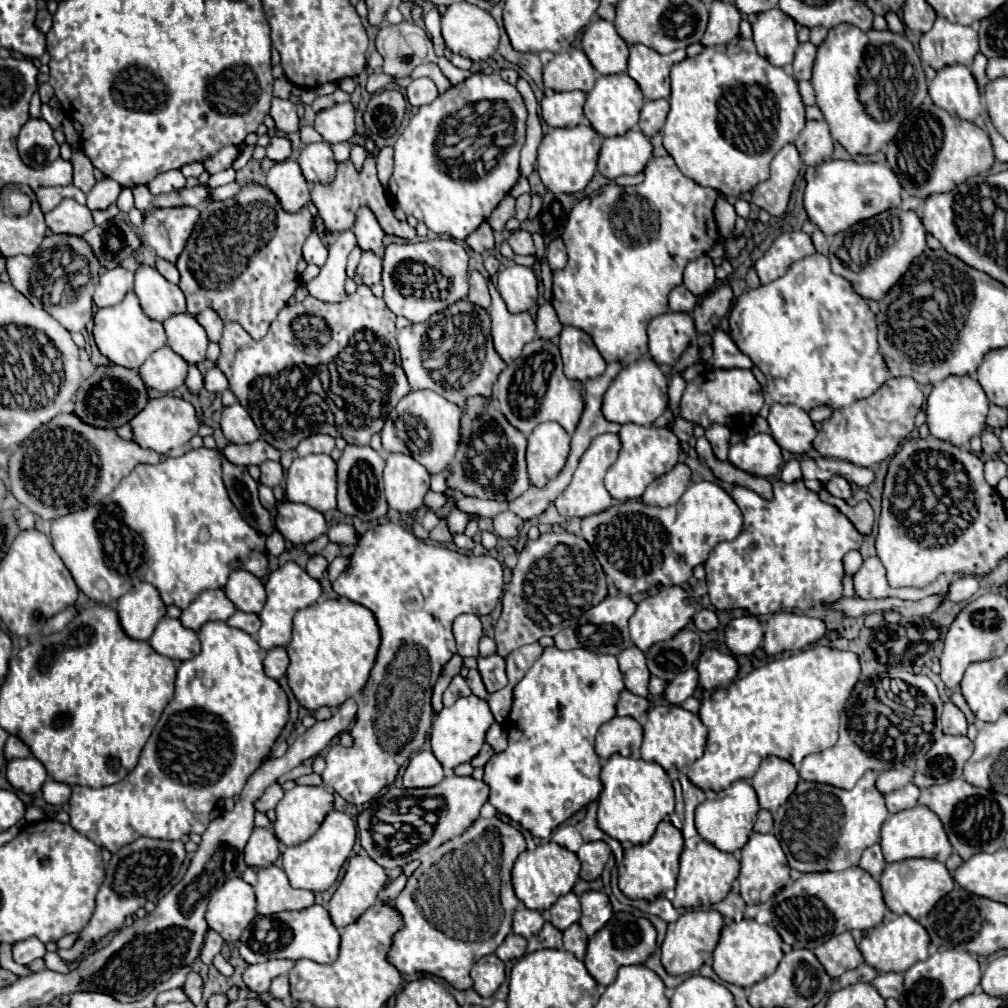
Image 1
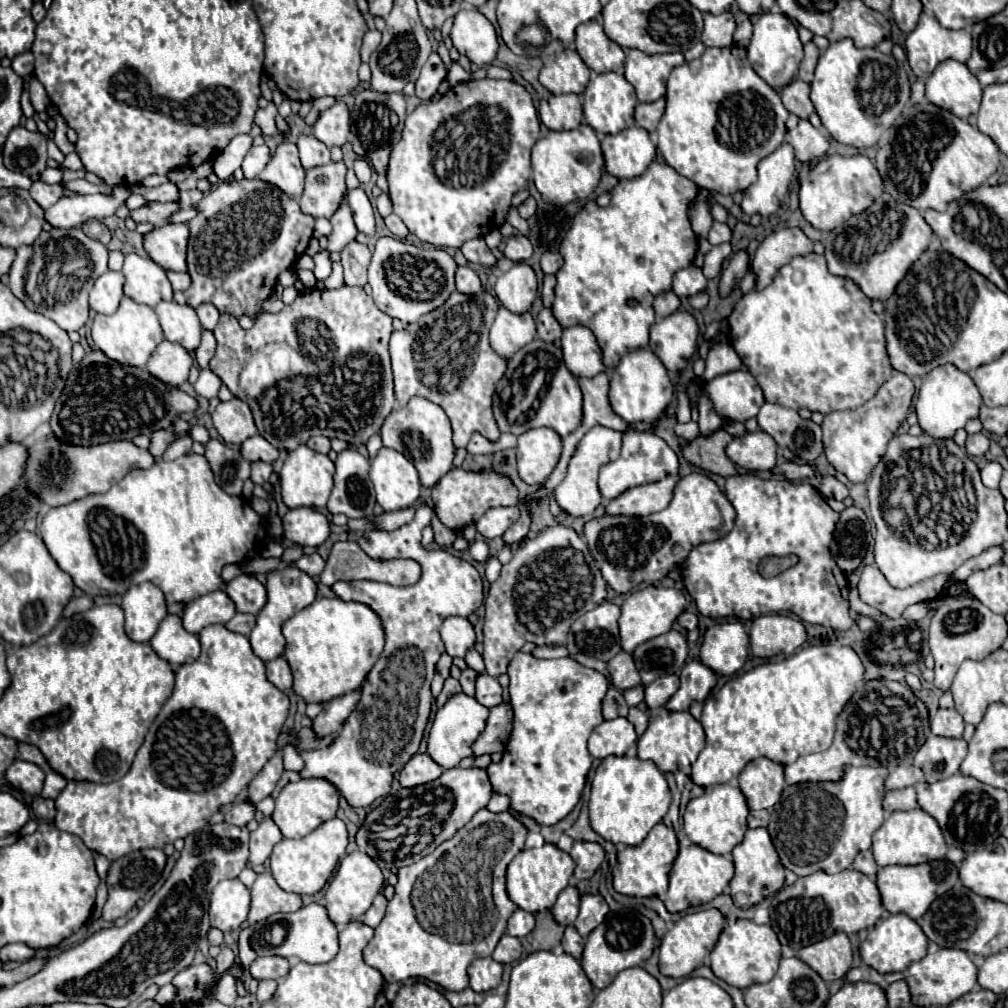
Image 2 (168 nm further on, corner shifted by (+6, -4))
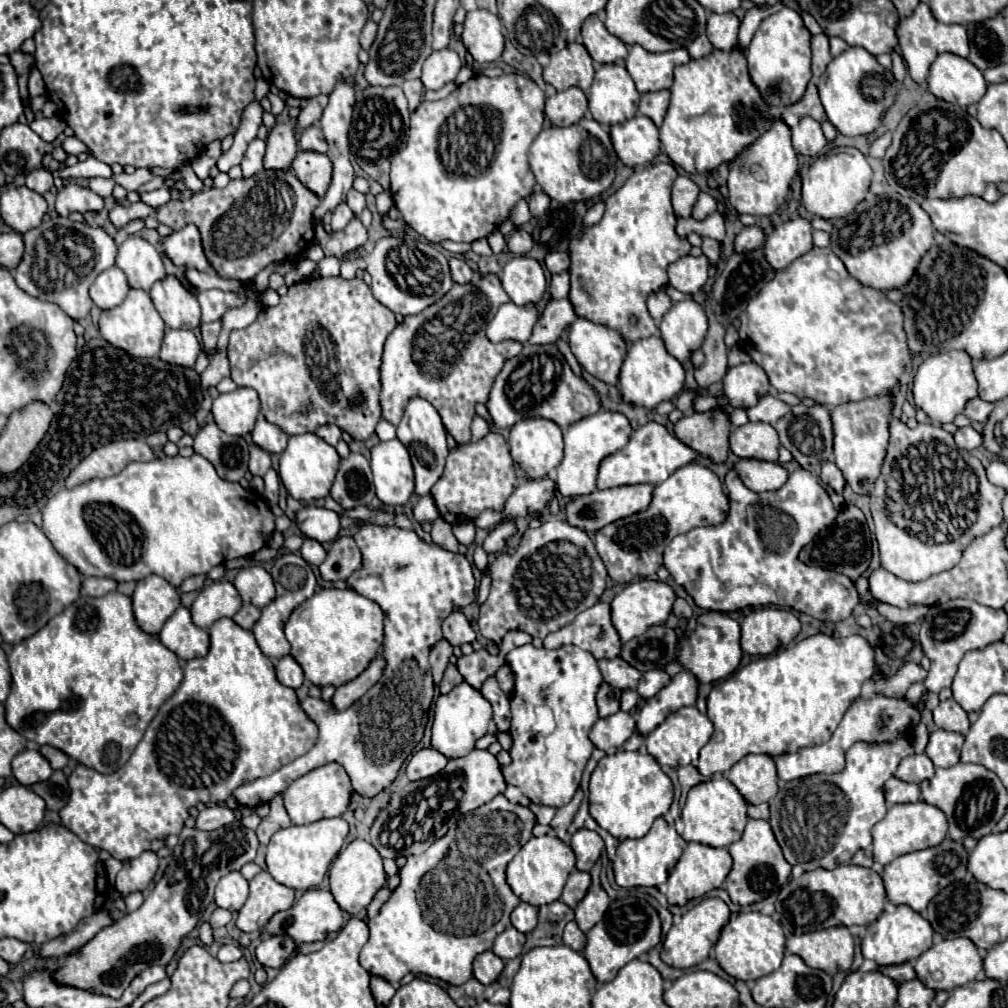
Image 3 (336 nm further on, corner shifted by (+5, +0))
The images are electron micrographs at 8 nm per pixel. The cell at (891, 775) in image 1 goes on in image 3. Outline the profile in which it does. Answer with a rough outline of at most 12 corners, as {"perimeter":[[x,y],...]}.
{"perimeter":[[912,754],[900,762],[894,776],[918,782],[934,776],[926,754]]}

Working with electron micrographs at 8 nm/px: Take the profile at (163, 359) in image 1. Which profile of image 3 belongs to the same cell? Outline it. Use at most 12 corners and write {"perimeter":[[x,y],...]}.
{"perimeter":[[166,330],[160,360],[192,368],[202,346],[194,332]]}

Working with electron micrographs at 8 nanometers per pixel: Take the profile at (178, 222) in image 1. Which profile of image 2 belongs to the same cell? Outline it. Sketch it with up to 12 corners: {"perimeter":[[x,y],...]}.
{"perimeter":[[187,224],[145,236],[145,250],[165,270],[187,272]]}

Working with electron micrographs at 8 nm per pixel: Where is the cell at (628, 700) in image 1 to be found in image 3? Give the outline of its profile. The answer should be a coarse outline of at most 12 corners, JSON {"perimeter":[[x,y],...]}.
{"perimeter":[[604,682],[596,694],[602,718],[620,710],[620,690]]}

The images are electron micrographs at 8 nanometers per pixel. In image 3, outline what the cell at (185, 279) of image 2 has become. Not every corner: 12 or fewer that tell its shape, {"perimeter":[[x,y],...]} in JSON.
{"perimeter":[[186,268],[186,282],[198,290],[246,290],[242,282],[224,280],[214,272]]}

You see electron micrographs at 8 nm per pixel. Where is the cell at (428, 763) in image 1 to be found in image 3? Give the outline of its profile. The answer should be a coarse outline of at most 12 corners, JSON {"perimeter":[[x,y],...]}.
{"perimeter":[[422,748],[406,766],[408,780],[440,774],[448,758]]}

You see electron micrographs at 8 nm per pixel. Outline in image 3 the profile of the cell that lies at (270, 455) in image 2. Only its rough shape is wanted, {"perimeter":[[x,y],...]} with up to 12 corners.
{"perimeter":[[256,420],[252,440],[268,454],[280,454],[288,436],[278,426]]}

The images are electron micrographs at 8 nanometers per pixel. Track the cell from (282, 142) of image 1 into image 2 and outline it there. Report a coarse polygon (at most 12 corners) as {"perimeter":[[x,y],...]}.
{"perimeter":[[253,146],[243,164],[245,178],[257,178],[269,162],[269,148]]}

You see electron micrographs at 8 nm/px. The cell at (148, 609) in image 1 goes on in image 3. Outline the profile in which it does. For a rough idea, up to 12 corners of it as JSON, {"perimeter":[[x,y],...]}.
{"perimeter":[[160,576],[140,580],[132,610],[146,634],[158,634],[180,606]]}

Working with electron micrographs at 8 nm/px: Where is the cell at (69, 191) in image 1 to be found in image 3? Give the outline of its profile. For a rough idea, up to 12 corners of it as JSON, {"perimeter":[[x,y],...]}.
{"perimeter":[[32,170],[26,186],[38,194],[54,186],[50,170]]}

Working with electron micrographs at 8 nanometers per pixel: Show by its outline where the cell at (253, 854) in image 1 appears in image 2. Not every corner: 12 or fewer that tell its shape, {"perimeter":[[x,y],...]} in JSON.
{"perimeter":[[271,818],[251,832],[251,864],[263,864],[283,838]]}

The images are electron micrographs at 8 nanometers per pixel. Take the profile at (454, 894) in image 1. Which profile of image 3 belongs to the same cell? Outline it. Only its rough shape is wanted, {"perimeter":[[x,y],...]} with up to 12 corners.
{"perimeter":[[498,794],[408,856],[360,964],[460,986],[520,902],[530,808]]}

